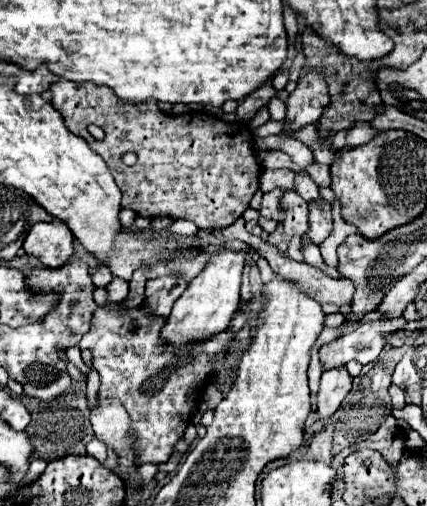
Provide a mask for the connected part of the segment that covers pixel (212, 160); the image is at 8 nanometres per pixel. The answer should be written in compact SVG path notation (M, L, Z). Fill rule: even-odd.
M59 79L51 85L51 105L65 119L65 127L71 133L81 135L89 143L89 147L105 159L115 177L115 183L121 185L123 209L133 209L141 217L147 219L169 217L173 221L187 219L195 223L201 231L213 233L217 229L235 223L249 207L253 193L259 189L261 165L257 161L253 133L247 123L225 123L205 112L167 114L157 107L155 99L145 101L141 105L133 105L115 97L115 93L103 85L95 83L79 85L67 79ZM87 125L99 125L105 131L105 139L97 141L95 137L91 137ZM125 153L135 153L137 163L127 167L121 159Z

